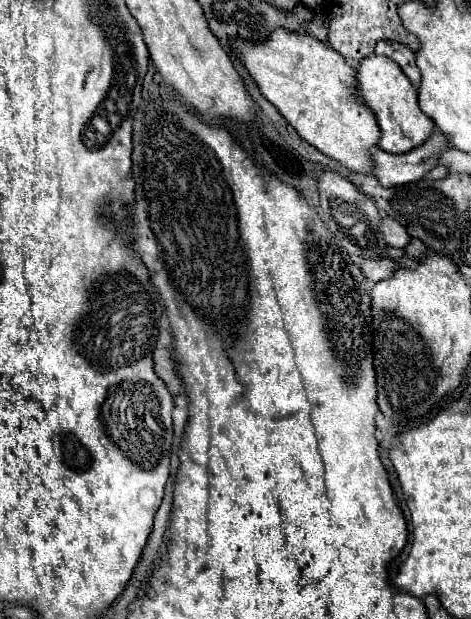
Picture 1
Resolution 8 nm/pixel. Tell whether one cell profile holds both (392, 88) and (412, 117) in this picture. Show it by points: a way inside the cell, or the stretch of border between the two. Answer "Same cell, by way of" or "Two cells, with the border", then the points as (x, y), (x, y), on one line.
Same cell, by way of (400, 103)

